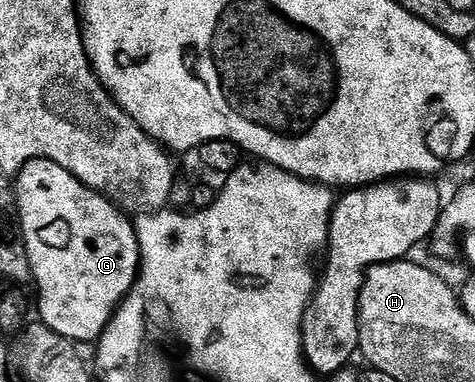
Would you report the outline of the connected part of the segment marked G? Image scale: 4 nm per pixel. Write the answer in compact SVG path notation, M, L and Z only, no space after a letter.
M33 159L32 162L25 163L22 166L22 170L17 172L16 175L16 194L18 197L18 226L22 228L24 245L26 246L28 261L30 262L32 283L33 286L38 286L38 315L42 318L39 319L41 326L60 333L60 337L70 340L75 345L83 345L82 343L90 342L93 344L95 341L101 340L103 333L110 327L111 320L114 318L118 308L121 307L122 300L134 289L138 279L141 257L135 224L131 220L129 223L126 220L129 218L119 208L115 207L109 199L99 195L97 191L88 189L80 180L72 177L72 173L68 173L68 169L64 169L47 159Z

